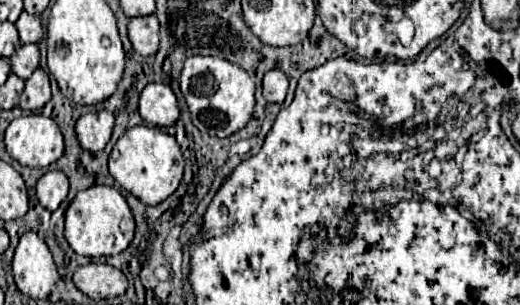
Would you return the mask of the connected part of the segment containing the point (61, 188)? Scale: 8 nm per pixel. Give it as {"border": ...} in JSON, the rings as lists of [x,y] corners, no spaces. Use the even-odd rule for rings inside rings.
{"border":[[[52,169],[52,171],[44,173],[38,179],[36,195],[38,195],[38,201],[42,203],[42,207],[46,207],[48,211],[58,209],[58,205],[68,195],[68,179],[66,179],[66,175],[62,171],[58,171],[58,169]]]}

